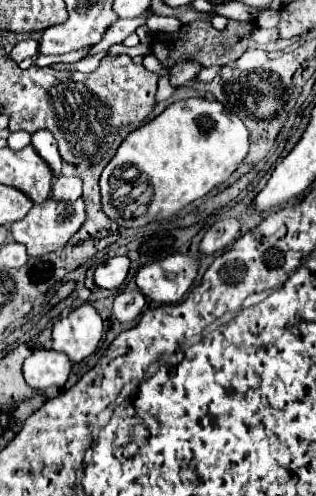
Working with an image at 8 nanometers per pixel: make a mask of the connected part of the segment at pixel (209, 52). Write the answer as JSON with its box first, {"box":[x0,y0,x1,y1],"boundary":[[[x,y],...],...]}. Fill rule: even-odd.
{"box":[151,19,257,69],"boundary":[[[229,19],[227,27],[223,31],[213,29],[213,25],[209,21],[193,21],[193,23],[183,25],[181,31],[177,33],[177,37],[171,37],[171,33],[155,33],[153,43],[151,43],[151,55],[155,55],[165,69],[171,69],[183,61],[195,61],[201,67],[213,67],[213,65],[223,67],[231,61],[237,61],[249,49],[249,43],[251,43],[249,33],[253,29],[257,29],[255,21]]]}

